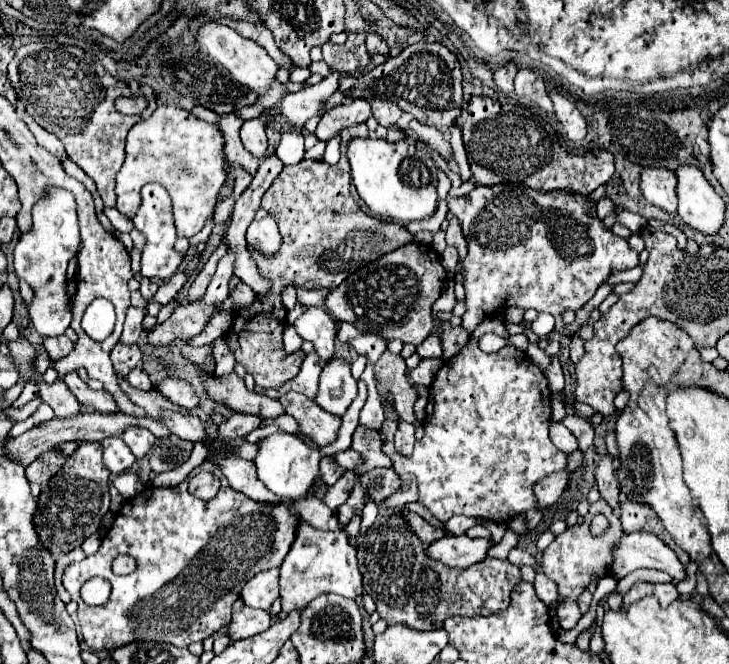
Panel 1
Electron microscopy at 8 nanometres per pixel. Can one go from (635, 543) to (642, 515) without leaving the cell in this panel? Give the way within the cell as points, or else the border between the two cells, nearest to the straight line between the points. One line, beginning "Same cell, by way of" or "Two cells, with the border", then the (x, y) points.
Two cells, with the border (624, 534), (646, 531), (656, 535), (673, 549), (679, 561), (685, 566)

